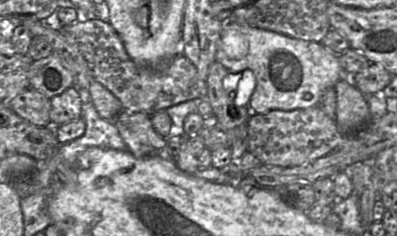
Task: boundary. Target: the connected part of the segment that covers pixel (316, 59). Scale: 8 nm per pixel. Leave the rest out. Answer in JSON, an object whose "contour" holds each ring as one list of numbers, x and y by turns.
{"contour":[[228,22,223,24,216,61,230,73,242,73,247,69,254,73,255,89,248,106,251,113,257,114,317,106,328,88,334,88,340,79,348,76,340,64,339,55,322,43]]}

